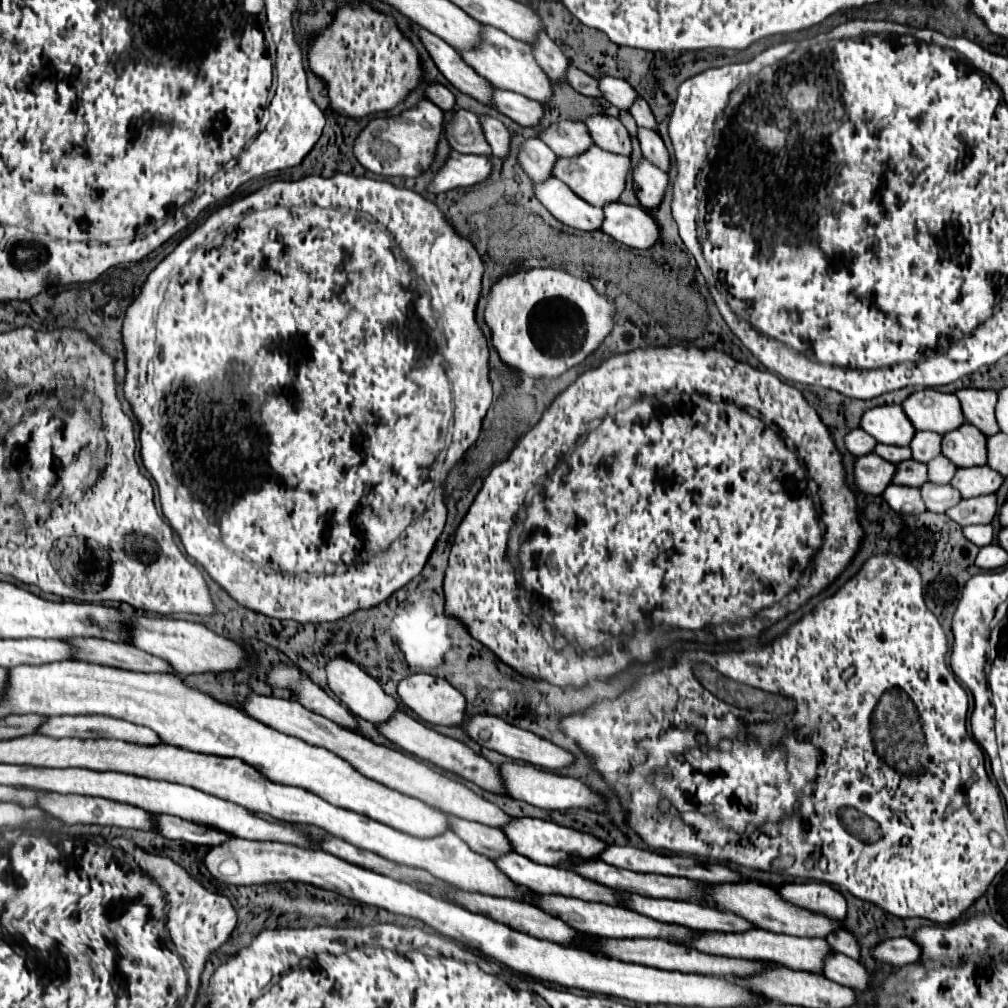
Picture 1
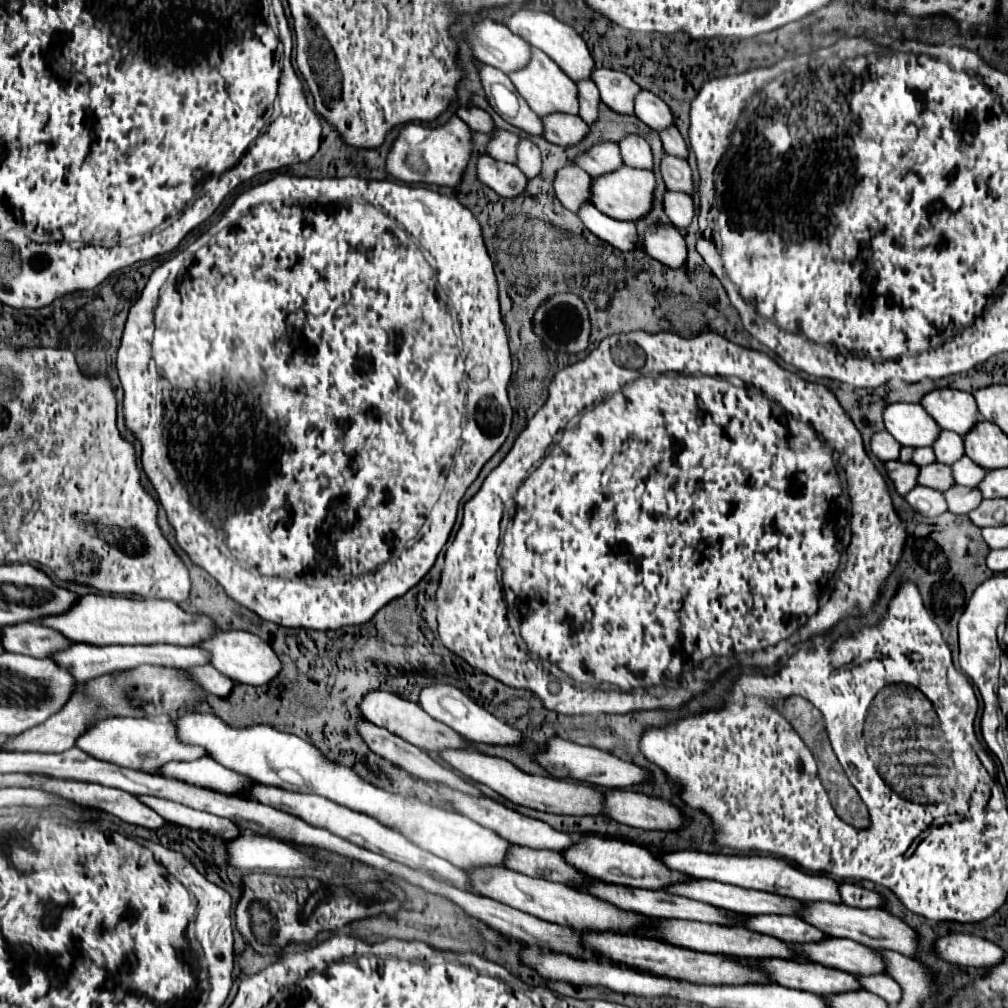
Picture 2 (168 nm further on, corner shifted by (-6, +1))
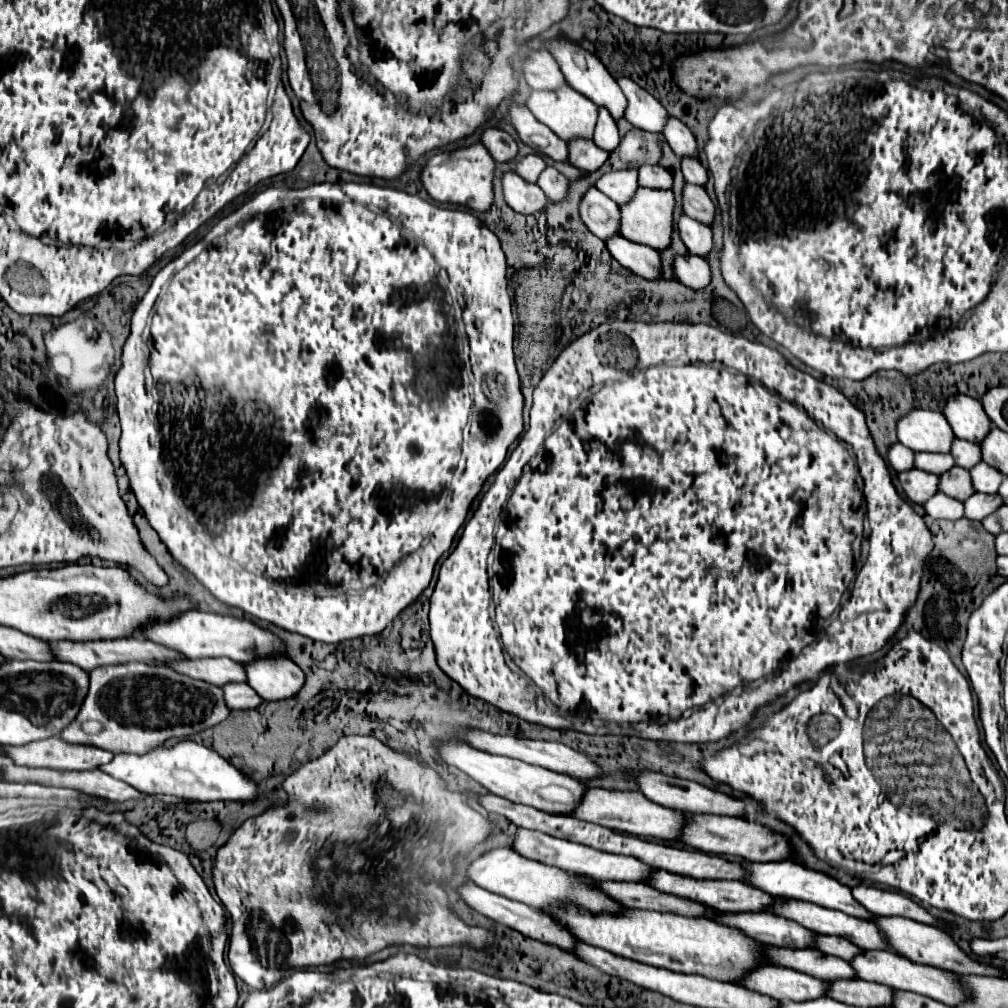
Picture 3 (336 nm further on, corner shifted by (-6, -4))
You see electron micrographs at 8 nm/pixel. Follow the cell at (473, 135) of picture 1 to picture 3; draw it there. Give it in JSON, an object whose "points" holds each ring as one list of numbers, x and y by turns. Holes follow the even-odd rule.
{"points":[[528,154,528,156,522,156,516,164,516,174,520,174,524,180,528,182,536,182,538,178,538,172,542,172,544,168,544,160,538,156,538,154]]}

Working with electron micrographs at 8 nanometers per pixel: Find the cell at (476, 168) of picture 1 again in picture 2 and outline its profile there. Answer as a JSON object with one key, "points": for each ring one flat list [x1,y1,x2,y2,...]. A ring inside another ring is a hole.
{"points":[[482,155,478,159,478,177,500,197,508,197,508,199,522,195,528,185,528,177,516,165,496,161,490,155]]}

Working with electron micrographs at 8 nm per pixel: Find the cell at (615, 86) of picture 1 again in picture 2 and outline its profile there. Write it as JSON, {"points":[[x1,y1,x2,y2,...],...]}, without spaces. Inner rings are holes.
{"points":[[642,91,634,103,636,103,636,117,642,119,654,131,660,131,662,127,674,125,674,115,672,115,670,107,654,93]]}

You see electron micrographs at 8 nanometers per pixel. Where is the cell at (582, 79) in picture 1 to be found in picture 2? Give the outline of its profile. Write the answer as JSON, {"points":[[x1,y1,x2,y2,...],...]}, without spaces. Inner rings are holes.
{"points":[[596,69,594,83,600,89,602,103,606,103,612,111,634,115,634,95,638,95,642,87,634,83,626,73,614,69]]}

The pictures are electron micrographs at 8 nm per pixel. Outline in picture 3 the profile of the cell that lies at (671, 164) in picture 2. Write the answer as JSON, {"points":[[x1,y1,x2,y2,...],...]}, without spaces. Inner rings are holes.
{"points":[[684,184,682,188,682,208,688,216,704,222,710,226,712,218,714,218,714,204,708,198,706,190,702,186,696,184]]}

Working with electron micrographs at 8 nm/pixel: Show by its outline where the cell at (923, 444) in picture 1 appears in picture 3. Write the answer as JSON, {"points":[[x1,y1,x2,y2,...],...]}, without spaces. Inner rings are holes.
{"points":[[956,438,952,442,952,450,950,450,956,466,960,468,972,468,974,464,978,464,982,458,980,458,980,452,978,452,978,444,974,442,966,442,966,440,960,440]]}

